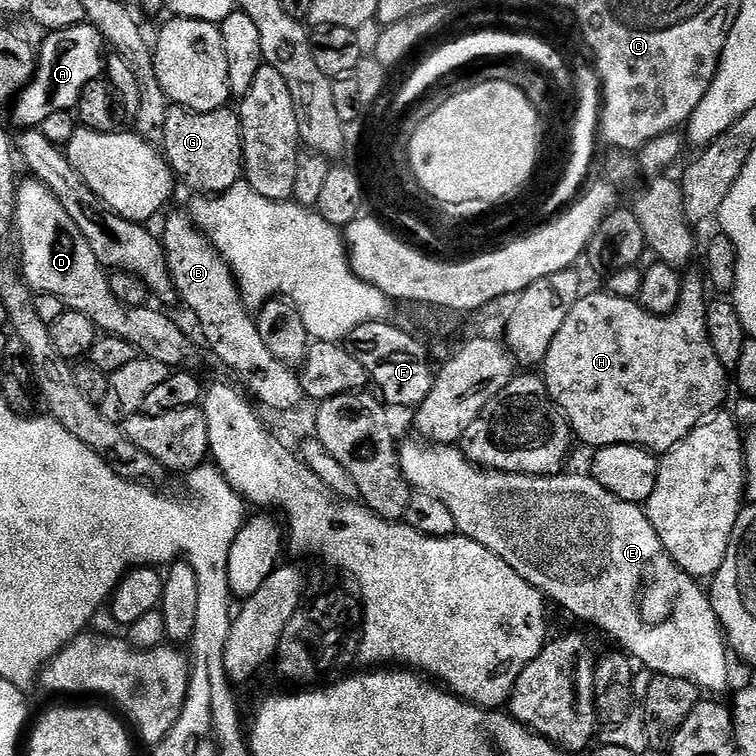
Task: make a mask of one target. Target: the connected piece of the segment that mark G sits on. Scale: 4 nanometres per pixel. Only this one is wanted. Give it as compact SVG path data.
M179 106L169 107L166 114L165 140L162 155L173 173L196 194L215 198L221 192L241 183L245 175L243 138L240 135L240 117L231 107L216 112L190 112Z

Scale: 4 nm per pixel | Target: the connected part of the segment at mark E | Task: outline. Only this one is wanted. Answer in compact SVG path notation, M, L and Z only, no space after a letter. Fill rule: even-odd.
M419 438L411 439L405 444L403 441L398 448L400 469L406 478L408 487L417 492L430 494L430 498L438 498L438 502L445 504L449 508L450 514L454 514L454 522L459 535L470 538L474 542L486 546L486 550L498 554L498 558L502 558L502 562L506 562L506 566L510 566L523 580L530 582L530 586L534 586L544 593L553 605L555 605L554 603L561 604L570 615L577 616L578 619L585 620L586 623L593 624L596 628L601 628L610 639L617 640L621 644L617 645L637 665L645 664L650 670L649 673L688 680L708 694L720 694L716 692L727 690L728 683L732 680L732 664L728 661L730 649L724 629L721 628L718 618L714 614L714 606L709 593L705 589L703 592L700 589L703 587L693 577L687 576L674 562L674 558L670 558L666 546L662 546L662 538L658 538L654 526L650 526L648 513L641 505L622 502L617 496L606 491L597 480L593 480L588 474L584 474L584 476L564 476L565 474L523 476L517 472L495 472L493 468L482 468L479 464L469 460L459 447L450 444L430 444Z

